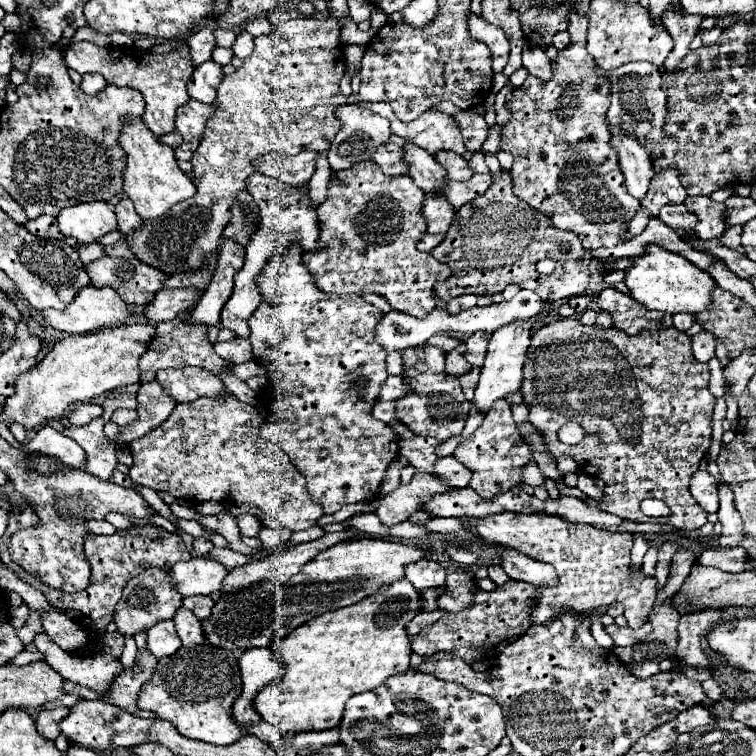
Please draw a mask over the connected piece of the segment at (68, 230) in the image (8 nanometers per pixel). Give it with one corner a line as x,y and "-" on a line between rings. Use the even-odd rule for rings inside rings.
88,202
62,208
58,228
64,238
76,238
80,244
90,244
116,228
114,208
108,202

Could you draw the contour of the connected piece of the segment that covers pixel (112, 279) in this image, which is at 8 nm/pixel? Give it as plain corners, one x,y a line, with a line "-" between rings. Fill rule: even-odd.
102,256
86,264
86,272
92,280
92,286
110,286
128,304
148,304
154,294
164,288
168,278
162,270
156,270
138,258
126,260

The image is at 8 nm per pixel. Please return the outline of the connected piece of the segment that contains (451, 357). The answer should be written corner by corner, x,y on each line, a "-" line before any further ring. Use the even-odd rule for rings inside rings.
458,344
452,352
446,354
446,372
448,374
458,376
458,374
466,374
470,370
470,364
464,360
464,352
466,352
466,346

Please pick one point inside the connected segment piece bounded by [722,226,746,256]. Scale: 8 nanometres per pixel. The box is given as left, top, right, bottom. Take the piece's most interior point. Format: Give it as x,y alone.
732,237

